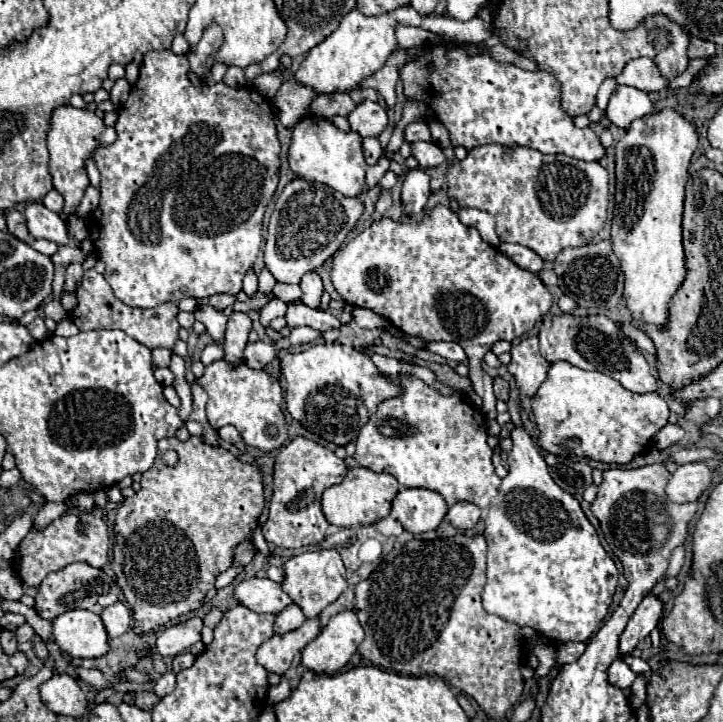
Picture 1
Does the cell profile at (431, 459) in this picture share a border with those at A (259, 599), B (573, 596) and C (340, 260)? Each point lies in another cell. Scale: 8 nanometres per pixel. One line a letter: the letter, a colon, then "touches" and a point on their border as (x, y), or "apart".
A: apart
B: touches (493, 495)
C: touches (483, 414)

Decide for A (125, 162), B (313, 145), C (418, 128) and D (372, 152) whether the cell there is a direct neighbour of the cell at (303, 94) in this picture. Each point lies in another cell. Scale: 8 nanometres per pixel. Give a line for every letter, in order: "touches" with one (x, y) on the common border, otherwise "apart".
A: touches (273, 110)
B: touches (299, 120)
C: apart
D: apart

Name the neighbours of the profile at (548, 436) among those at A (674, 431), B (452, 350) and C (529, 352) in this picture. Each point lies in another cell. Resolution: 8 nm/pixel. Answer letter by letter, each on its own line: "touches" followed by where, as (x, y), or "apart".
A: touches (656, 433)
B: apart
C: touches (542, 381)

